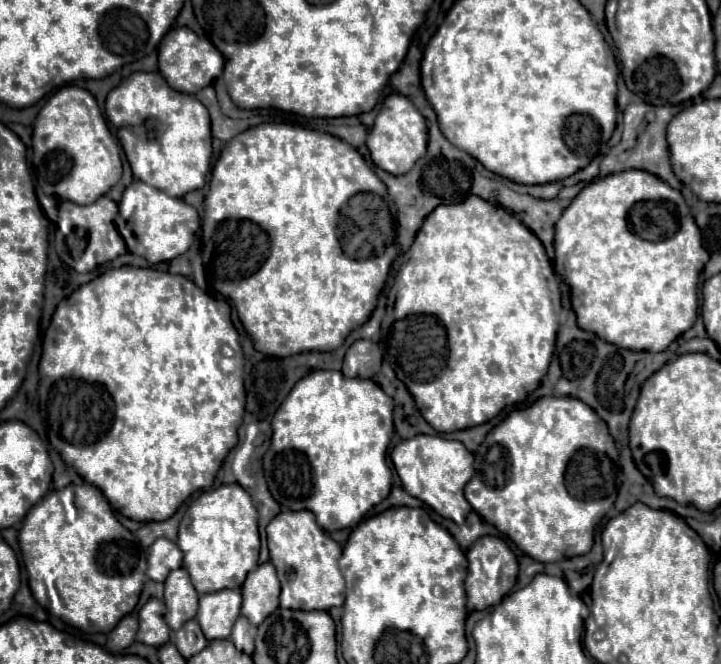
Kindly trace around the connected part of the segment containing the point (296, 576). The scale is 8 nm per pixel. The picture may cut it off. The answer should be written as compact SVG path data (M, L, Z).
M309 510L301 512L281 512L277 514L271 524L267 526L267 544L271 552L271 564L277 568L277 576L281 582L281 606L291 610L329 610L333 606L343 606L345 602L345 578L339 570L339 558L341 558L341 546L329 538L327 532L323 532L315 516Z

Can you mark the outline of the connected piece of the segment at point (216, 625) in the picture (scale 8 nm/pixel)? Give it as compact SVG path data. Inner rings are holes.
M219 590L199 598L197 622L207 640L229 638L241 610L241 592Z

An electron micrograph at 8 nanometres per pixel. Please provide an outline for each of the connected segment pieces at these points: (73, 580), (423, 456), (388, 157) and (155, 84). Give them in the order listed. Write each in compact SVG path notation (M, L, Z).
M91 484L69 485L62 491L55 490L47 494L43 502L37 502L23 522L23 528L19 532L19 546L23 564L29 574L29 588L35 600L69 626L91 634L107 634L123 616L131 614L139 602L147 570L145 552L139 546L139 540L113 516L113 510L101 490Z
M419 434L411 440L403 440L391 452L393 466L403 482L403 488L431 506L439 516L449 518L457 524L463 524L467 514L471 512L471 504L463 496L465 484L471 480L473 468L473 454L457 440L445 440L439 436L425 436Z
M391 94L385 98L381 112L375 118L373 128L367 136L367 148L371 154L371 160L377 168L401 176L407 174L415 162L425 154L427 150L427 120L425 116L413 106L413 102L401 94Z
M135 72L107 94L105 114L137 180L175 198L203 188L213 154L211 120L194 95L171 90L161 74Z

